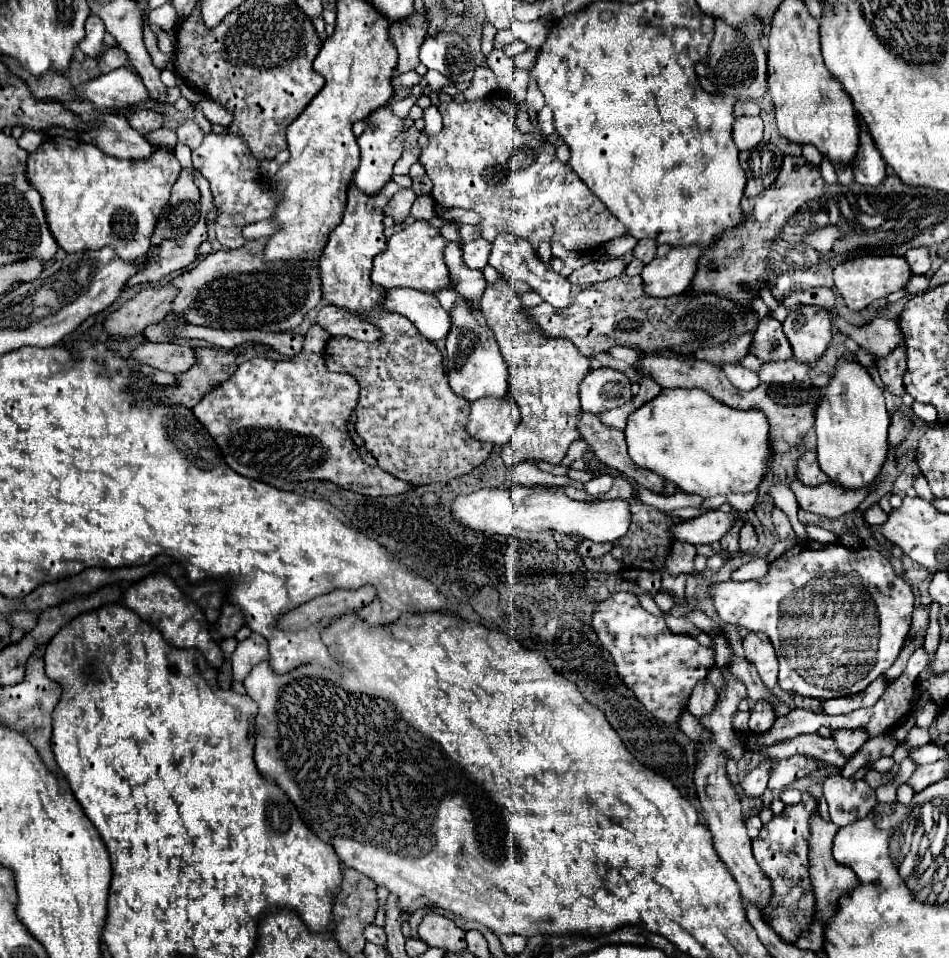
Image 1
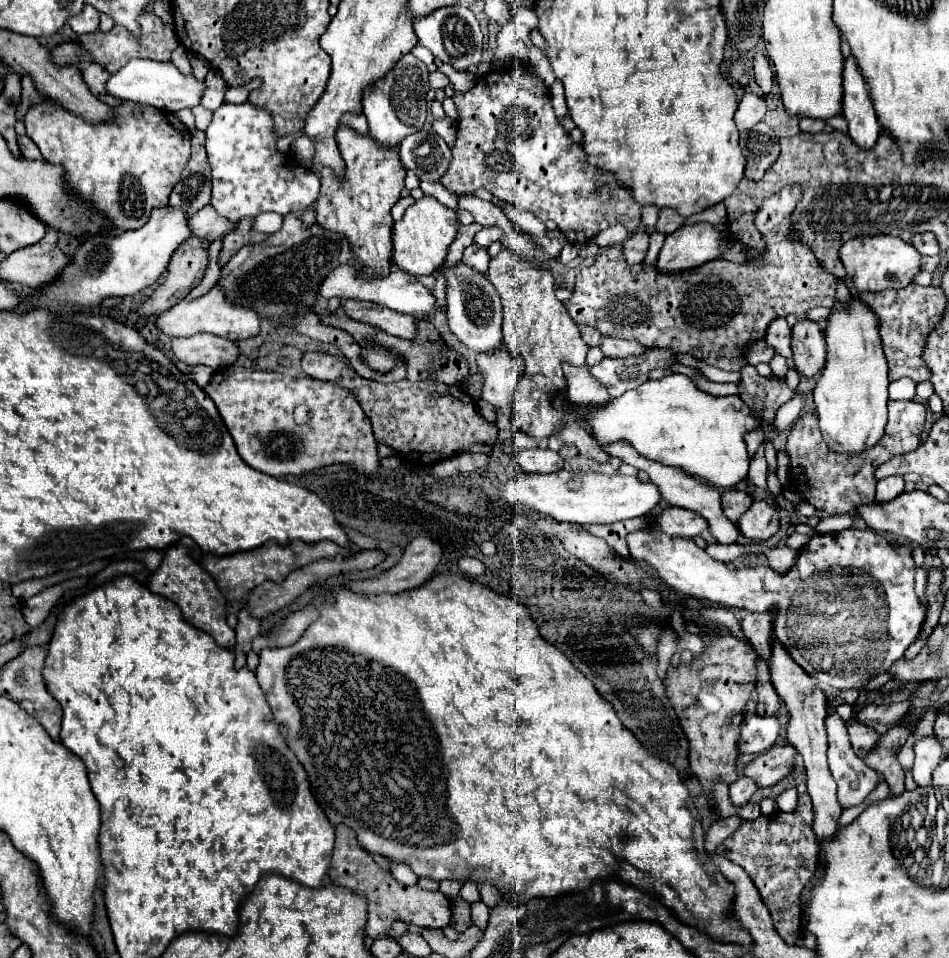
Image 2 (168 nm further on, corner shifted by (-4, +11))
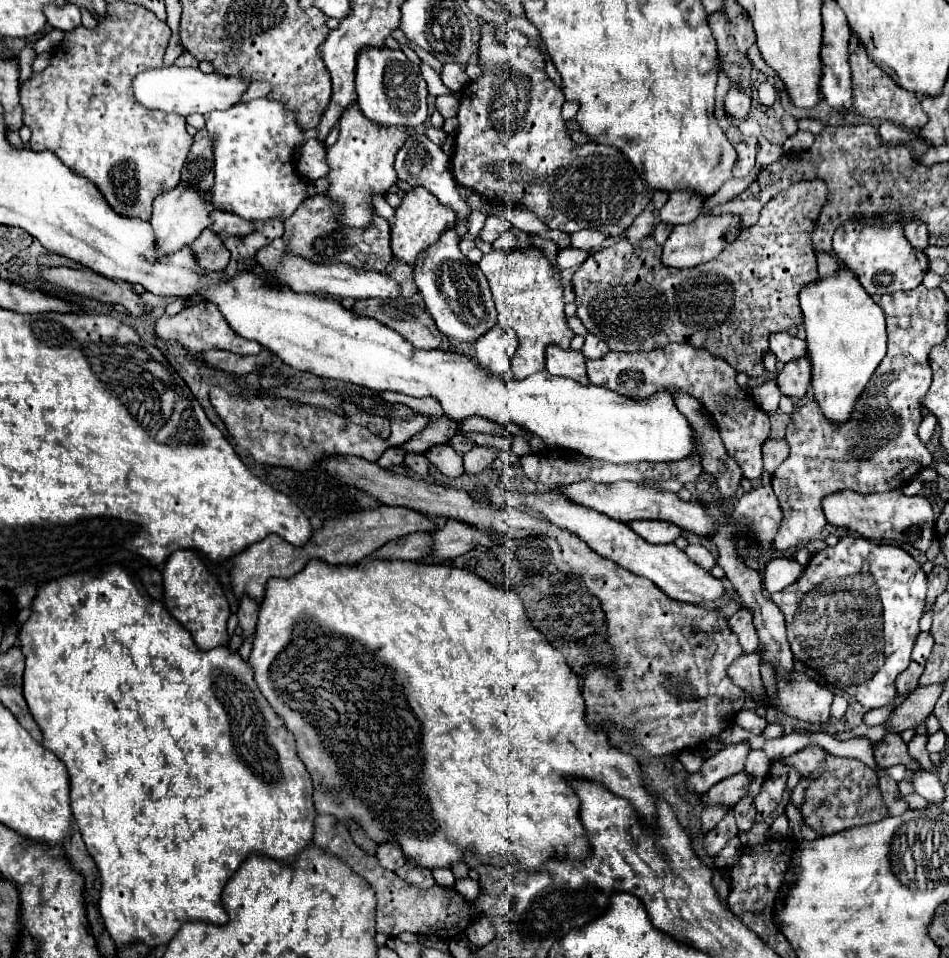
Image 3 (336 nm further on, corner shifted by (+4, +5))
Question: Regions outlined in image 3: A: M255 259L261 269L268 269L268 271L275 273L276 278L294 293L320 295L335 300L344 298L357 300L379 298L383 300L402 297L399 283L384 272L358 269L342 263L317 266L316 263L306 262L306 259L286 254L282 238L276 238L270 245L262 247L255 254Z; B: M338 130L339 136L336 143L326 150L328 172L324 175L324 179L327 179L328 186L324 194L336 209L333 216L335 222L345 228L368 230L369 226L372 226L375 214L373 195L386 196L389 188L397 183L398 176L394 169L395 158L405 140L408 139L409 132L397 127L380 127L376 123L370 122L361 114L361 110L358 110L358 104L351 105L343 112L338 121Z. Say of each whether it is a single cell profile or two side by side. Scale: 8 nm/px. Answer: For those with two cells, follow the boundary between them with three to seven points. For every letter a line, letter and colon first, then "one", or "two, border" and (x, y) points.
A: one
B: one

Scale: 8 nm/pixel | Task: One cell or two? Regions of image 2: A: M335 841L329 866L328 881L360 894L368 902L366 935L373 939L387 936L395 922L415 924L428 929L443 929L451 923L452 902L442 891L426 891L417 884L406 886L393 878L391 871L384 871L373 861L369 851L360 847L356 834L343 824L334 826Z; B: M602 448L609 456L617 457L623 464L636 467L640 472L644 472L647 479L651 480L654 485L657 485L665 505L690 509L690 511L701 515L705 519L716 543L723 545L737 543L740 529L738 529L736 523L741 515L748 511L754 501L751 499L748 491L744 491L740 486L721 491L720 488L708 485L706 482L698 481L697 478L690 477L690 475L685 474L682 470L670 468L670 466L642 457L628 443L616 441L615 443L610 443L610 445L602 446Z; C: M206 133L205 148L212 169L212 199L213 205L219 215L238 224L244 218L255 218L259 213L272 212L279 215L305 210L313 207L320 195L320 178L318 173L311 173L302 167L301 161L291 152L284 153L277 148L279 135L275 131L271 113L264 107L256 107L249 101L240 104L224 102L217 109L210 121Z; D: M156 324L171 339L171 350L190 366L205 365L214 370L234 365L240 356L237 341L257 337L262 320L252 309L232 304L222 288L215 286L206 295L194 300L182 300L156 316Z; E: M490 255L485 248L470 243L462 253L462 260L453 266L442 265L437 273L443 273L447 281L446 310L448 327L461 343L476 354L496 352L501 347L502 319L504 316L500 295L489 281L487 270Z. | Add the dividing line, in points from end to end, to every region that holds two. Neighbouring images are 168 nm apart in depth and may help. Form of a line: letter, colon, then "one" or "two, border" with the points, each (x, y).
A: one
B: two, border (722, 491), (720, 497), (722, 510), (735, 523)
C: one
D: two, border (171, 339), (173, 337), (191, 336), (198, 332), (208, 332), (229, 338), (235, 342)
E: two, border (462, 259), (466, 264), (485, 274)

